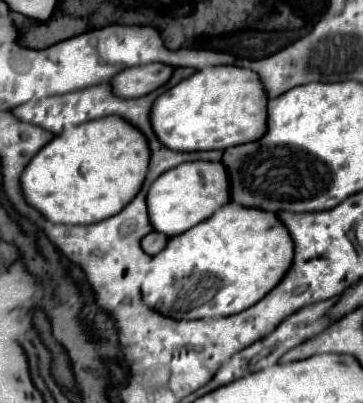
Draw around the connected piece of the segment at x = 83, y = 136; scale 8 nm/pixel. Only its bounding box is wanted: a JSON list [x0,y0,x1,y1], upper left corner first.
[21,116,149,224]

